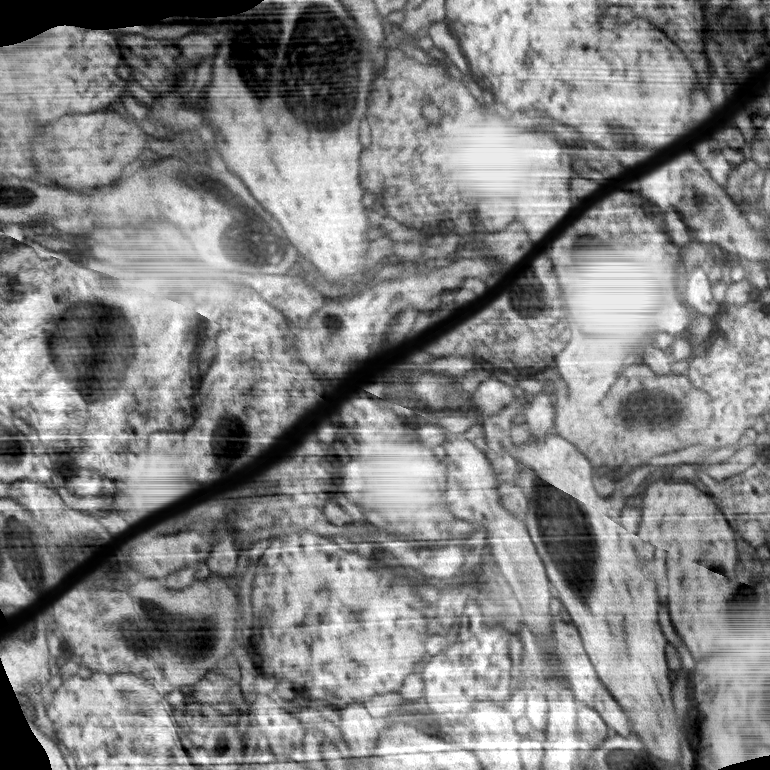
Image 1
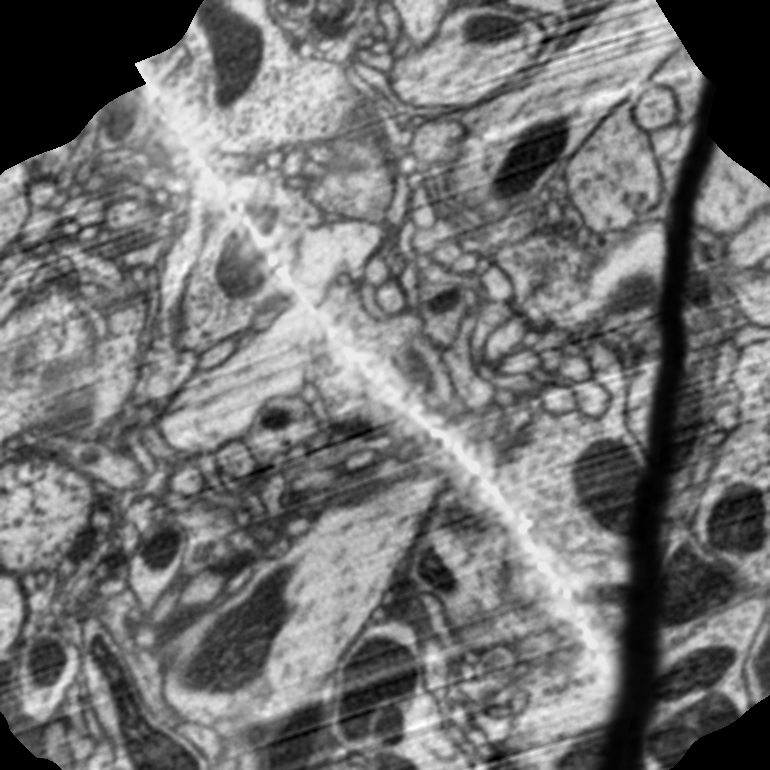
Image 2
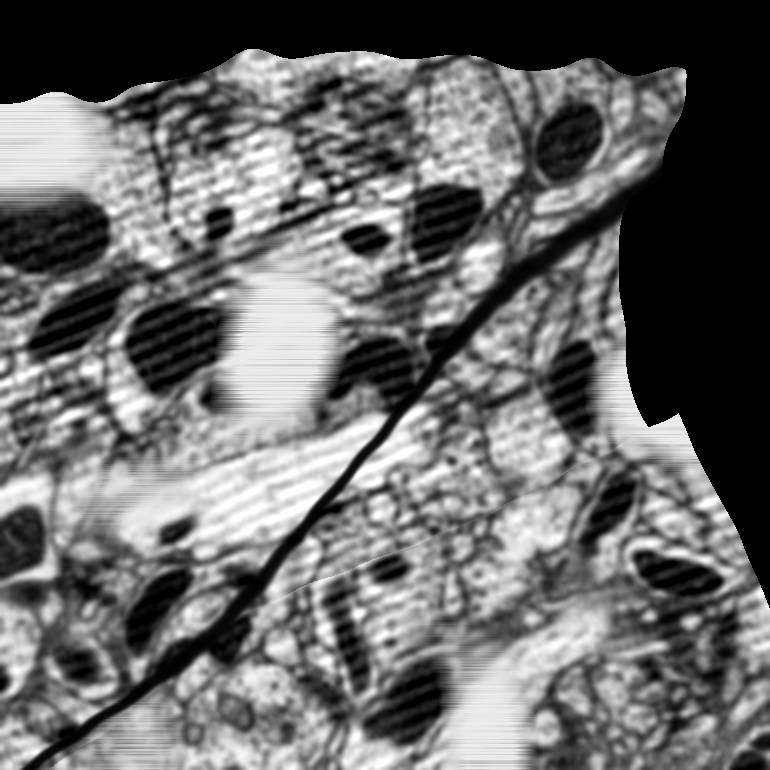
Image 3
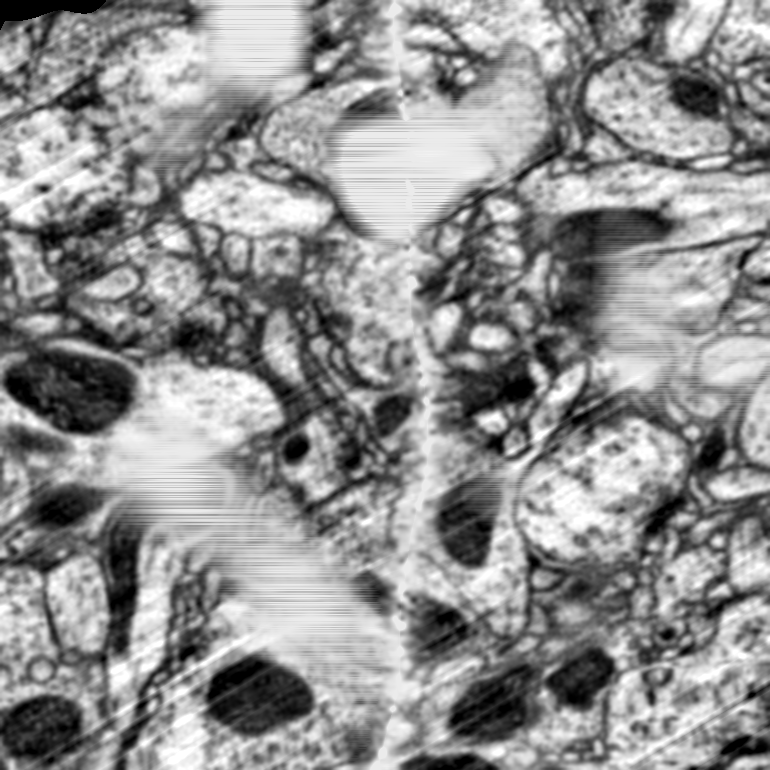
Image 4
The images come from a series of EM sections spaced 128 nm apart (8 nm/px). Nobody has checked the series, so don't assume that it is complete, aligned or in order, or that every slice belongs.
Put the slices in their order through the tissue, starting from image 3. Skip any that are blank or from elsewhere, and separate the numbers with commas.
3, 2, 4, 1

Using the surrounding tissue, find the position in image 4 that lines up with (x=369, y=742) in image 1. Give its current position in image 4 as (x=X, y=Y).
(x=730, y=478)

